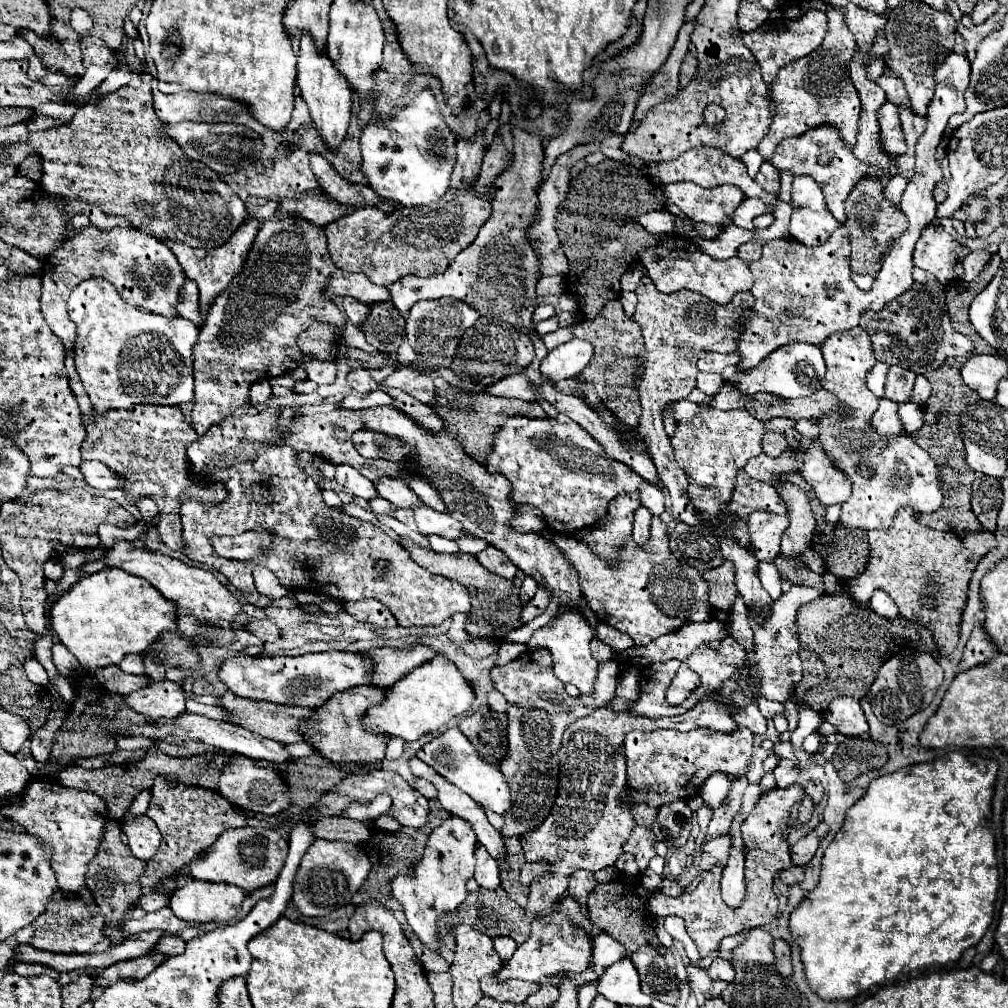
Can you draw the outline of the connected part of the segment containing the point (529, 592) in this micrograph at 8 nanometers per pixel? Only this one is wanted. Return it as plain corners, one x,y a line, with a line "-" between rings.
530,575
524,577
524,583
522,583
520,591
522,591
522,595
520,595
522,603
528,603
528,601
534,597
534,593
536,593
536,583
534,583
534,579
530,579

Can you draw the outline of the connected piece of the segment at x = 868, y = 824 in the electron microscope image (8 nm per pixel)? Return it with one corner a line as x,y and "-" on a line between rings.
952,751
936,761
910,765
910,767
898,769
896,773
874,779
868,785
866,795
846,811
842,829
836,833
830,847
824,851
818,885
812,891
808,891
808,895
802,899
802,903
790,913
790,923
788,923
792,937
800,947
806,983
820,999
848,1001
848,999
856,997
858,993
872,989
872,985
880,987
880,985
900,979
902,973
910,975
910,973
920,973
920,971
926,971
932,967
946,967
950,963
956,963
966,949
974,947
982,939
982,935
986,933
986,929
992,923
994,901
996,901
996,893
998,893
996,851
994,851
994,835
990,829
990,799
994,793
996,771
998,771
998,765
994,761
972,763
964,757
964,753

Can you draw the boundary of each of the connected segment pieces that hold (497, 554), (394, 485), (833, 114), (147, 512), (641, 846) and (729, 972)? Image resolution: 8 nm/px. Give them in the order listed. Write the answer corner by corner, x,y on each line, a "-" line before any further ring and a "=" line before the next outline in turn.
488,545
484,551
480,551
480,553
476,555
476,559
478,559
486,569
490,569
490,571
502,575
504,579
514,579
514,577
516,577
518,567
516,567
514,563
510,563
510,559
508,559
502,551
498,551
496,547
492,547
492,545
=
384,477
384,479
376,481
374,485
376,485
376,491
378,491
380,497
388,499
390,503
394,503
400,509
414,509
414,507
418,507
418,503
422,503
414,495
414,491
408,491
408,485
406,485
404,479
388,479
388,477
=
828,9
828,33
822,45
796,63
788,63
778,71
772,91
772,109
774,117
768,133
758,145
758,153
762,159
770,161
778,143
788,137
798,137
814,127
832,125
840,131
846,147
854,147
858,135
858,119
860,119
860,99
858,91
850,83
850,59
854,55
854,35
848,31
844,13
840,9
=
138,497
136,499
136,507
140,509
144,519
152,519
154,515
158,515
158,507
156,507
154,499
150,499
150,497
=
696,727
688,733
662,729
652,733
630,731
624,739
626,765
628,765
628,785
634,789
634,817
636,829
624,843
624,851
632,853
640,865
640,871
648,867
648,861
656,855
652,851
654,835
650,831
652,821
662,805
676,799
688,799
700,791
704,779
714,771
724,771
732,779
740,777
748,763
752,761
754,735
746,727
736,727
734,731
710,731
706,727
=
714,959
706,971
708,971
710,979
720,979
720,981
732,981
734,979
732,963
728,963
724,959

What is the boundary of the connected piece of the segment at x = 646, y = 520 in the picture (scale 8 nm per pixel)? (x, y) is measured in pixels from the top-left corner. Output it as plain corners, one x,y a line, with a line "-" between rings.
638,507
638,511
634,511
634,531
632,537
638,545
642,545
648,535
650,535
650,511
646,511
646,507

